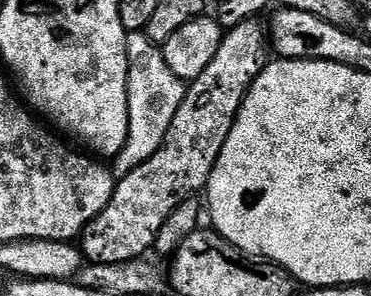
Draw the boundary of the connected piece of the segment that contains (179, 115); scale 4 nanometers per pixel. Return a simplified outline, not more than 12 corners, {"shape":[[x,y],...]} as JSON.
{"shape":[[258,19],[223,36],[162,146],[80,238],[89,264],[146,257],[205,190],[267,64]]}

